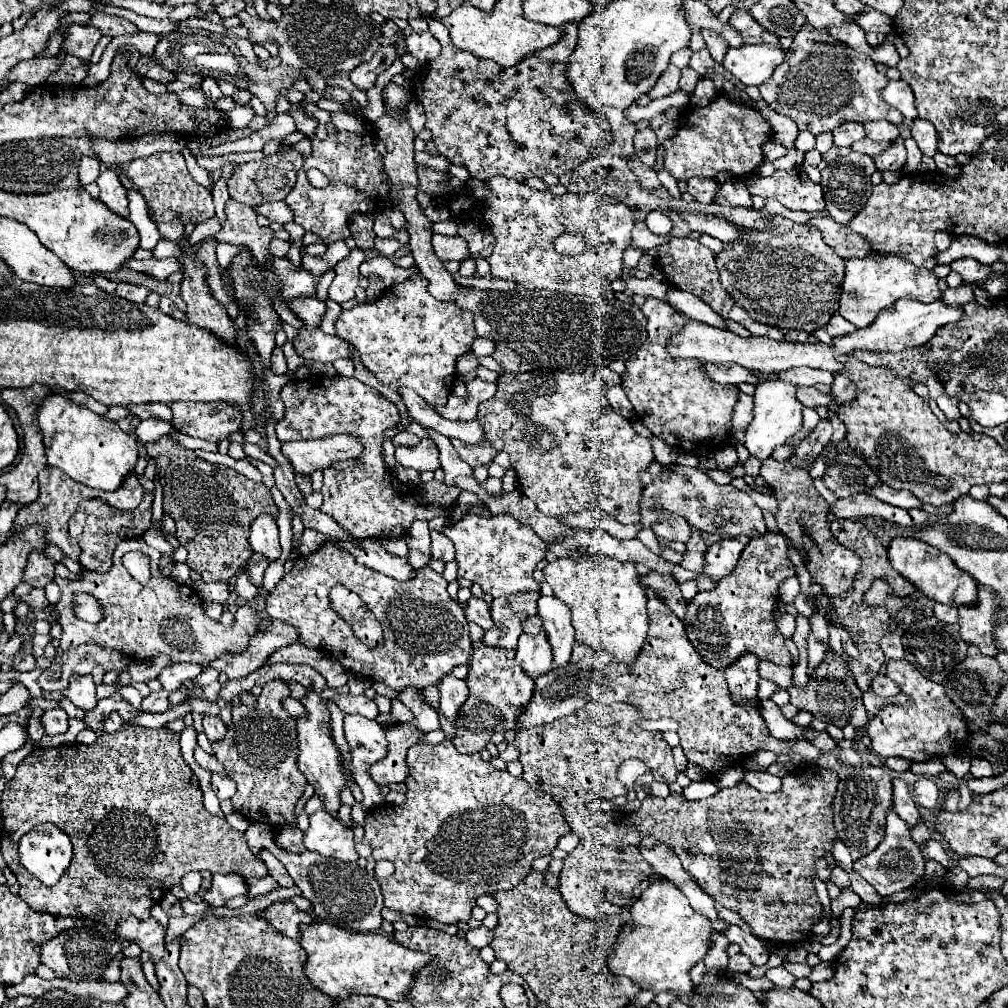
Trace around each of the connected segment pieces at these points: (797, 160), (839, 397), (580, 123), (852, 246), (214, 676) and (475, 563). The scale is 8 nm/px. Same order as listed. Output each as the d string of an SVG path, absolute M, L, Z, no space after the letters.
M793 148L793 150L789 150L783 158L775 160L773 166L775 166L775 168L793 168L793 166L799 166L801 162L803 162L803 154L801 154L797 148Z
M835 374L835 382L831 386L831 398L833 408L841 406L843 402L851 402L855 398L855 386L843 374Z
M429 16L427 22L433 36L441 42L441 52L435 60L429 60L419 68L413 78L413 86L415 98L425 108L425 128L431 130L439 154L443 154L449 162L465 166L477 180L505 176L523 182L531 176L543 178L549 172L561 176L567 170L575 170L589 158L593 146L609 144L611 126L607 118L595 112L587 112L583 104L579 104L565 78L567 64L547 62L531 54L511 68L499 68L499 64L491 64L489 60L475 60L469 52L459 52L453 48L447 28L439 24L437 18Z
M813 218L809 224L819 228L823 232L825 242L845 260L847 258L867 258L873 252L861 234L849 230L845 224L835 222L833 218Z
M215 669L205 670L201 672L193 681L198 687L206 687L210 683L217 681L219 678L219 673Z
M465 514L463 520L447 526L443 534L455 546L455 560L459 564L457 574L461 578L479 584L485 594L499 598L515 592L537 592L539 584L533 580L537 562L545 558L545 542L511 516L481 518Z

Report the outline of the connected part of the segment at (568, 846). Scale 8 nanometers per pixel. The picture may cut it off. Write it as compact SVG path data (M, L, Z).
M569 832L569 834L565 834L565 836L561 836L561 838L559 838L559 844L557 844L557 846L559 846L561 850L565 850L565 852L573 852L577 844L579 844L577 834Z

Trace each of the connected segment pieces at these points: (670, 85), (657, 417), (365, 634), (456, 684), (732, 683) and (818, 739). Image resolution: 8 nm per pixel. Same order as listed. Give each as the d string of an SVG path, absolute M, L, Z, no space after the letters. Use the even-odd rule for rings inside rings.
M673 64L667 66L667 70L659 76L657 84L649 90L649 98L663 98L663 96L669 96L673 92L677 92L677 82L681 78L681 70Z
M649 296L641 306L641 312L647 318L649 336L635 356L625 362L625 372L621 374L621 388L625 390L635 416L651 430L653 436L673 448L697 456L715 454L727 444L725 438L731 436L731 414L737 404L739 388L707 380L707 376L703 376L703 364L697 360L675 360L667 356L667 340L675 332L681 332L687 320L671 308L671 304Z
M343 586L331 590L331 610L335 610L353 630L355 638L359 638L369 648L377 648L383 644L383 632L375 614L351 592Z
M447 674L441 680L439 690L441 690L441 700L439 700L441 702L441 712L449 722L455 722L455 716L457 716L459 708L463 706L463 702L469 696L467 684L465 684L465 680L457 680L451 674Z
M743 656L743 660L737 660L735 664L731 664L731 668L725 668L731 698L737 704L757 702L757 684L759 684L757 664L759 660L755 660L755 656Z
M807 730L805 734L805 740L809 740L809 744L813 744L817 750L821 752L833 752L835 750L835 742L833 738L827 734L827 732L813 732L813 730Z

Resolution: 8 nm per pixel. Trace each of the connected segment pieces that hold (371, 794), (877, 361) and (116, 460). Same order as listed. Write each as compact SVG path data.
M345 716L345 738L351 750L351 774L361 786L363 804L372 810L385 804L385 796L369 774L369 766L385 758L388 752L386 731L375 720L363 720L363 716Z
M915 346L907 348L903 352L875 352L875 350L855 350L851 352L855 358L859 358L865 364L871 366L887 366L895 372L899 372L901 380L907 380L907 384L925 384L929 388L931 400L939 404L939 408L947 414L951 420L959 420L961 412L957 408L959 402L969 400L971 394L961 396L949 396L939 380L939 374L927 364L927 346Z
M59 394L49 396L39 410L39 428L47 450L49 466L61 468L69 478L95 490L115 492L123 480L135 470L139 450L131 434L125 434L115 422L65 400Z

